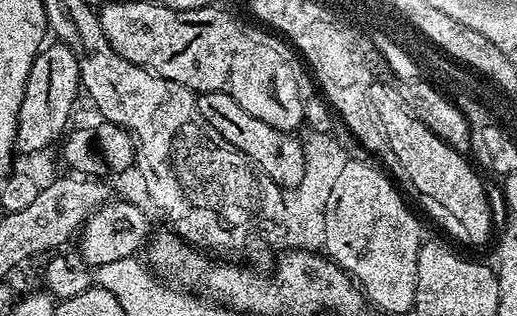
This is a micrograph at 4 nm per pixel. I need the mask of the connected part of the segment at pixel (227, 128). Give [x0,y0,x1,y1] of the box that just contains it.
[198,91,304,189]

